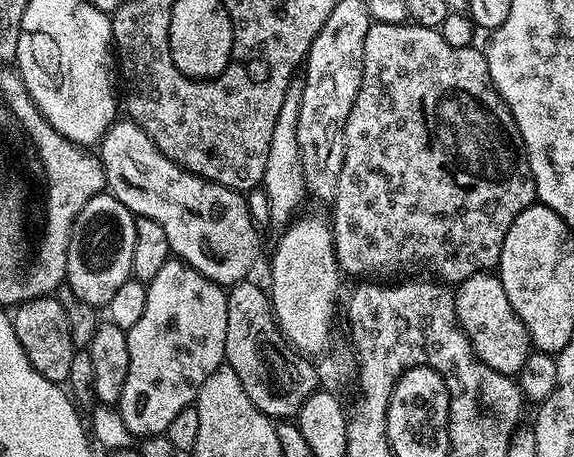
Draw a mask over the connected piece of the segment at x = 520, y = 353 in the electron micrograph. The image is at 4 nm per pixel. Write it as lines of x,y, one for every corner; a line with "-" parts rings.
480,271
456,284
457,320
465,335
473,343
473,350
491,369
510,377
520,376
523,365
529,360
531,344
523,321
511,309
507,293
503,289
500,274

